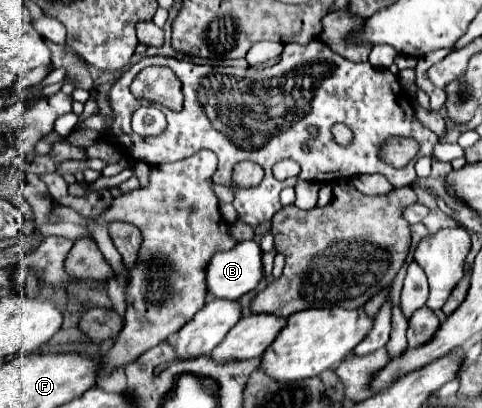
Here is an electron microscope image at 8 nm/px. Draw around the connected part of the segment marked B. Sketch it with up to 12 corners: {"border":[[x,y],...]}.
{"border":[[256,241],[214,253],[206,301],[237,300],[264,271]]}

